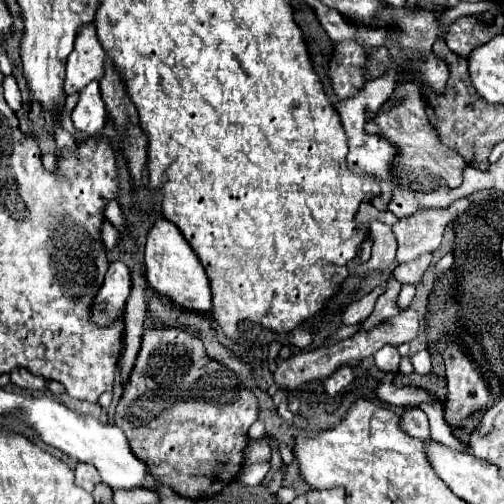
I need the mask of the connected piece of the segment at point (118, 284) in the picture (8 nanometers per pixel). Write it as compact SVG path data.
M113 261L105 275L105 283L95 299L93 321L97 325L109 325L115 317L123 315L125 301L131 291L131 275L125 263Z

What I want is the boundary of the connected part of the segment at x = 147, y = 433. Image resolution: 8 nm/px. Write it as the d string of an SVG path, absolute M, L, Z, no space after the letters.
M145 329L129 385L115 407L115 425L127 435L133 453L149 463L149 471L159 483L185 499L213 497L239 473L247 429L255 421L255 393L231 369L209 359L197 337L179 329Z

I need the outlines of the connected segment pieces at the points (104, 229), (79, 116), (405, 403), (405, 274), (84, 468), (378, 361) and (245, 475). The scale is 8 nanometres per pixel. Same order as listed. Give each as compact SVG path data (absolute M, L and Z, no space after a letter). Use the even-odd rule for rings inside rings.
M103 219L103 223L101 223L101 233L103 233L103 241L105 241L105 247L107 249L111 249L118 242L118 230L113 226L111 221L107 221L107 219Z
M91 81L81 93L79 93L79 103L71 113L71 119L85 137L95 137L101 135L105 127L105 103L101 99L101 89L99 81Z
M389 377L381 381L381 385L375 389L377 397L389 405L395 407L409 407L409 405L421 405L421 403L435 403L435 395L421 387L395 387Z
M425 255L425 257L421 257L421 259L417 259L417 261L399 265L399 267L393 271L393 277L395 281L399 281L400 284L415 283L415 285L417 285L429 265L431 265L431 255Z
M77 463L75 469L75 483L85 489L85 491L93 491L93 487L97 483L101 483L101 477L97 473L97 469L93 465L85 465L85 463Z
M385 345L385 349L379 349L375 353L375 365L381 369L381 371L397 371L401 361L401 355L398 352L396 346Z
M270 461L244 466L235 481L245 486L256 486L261 483L269 469Z

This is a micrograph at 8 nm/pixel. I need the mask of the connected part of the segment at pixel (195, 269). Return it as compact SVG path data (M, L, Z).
M159 217L147 233L145 277L151 289L169 295L177 305L183 305L187 309L201 311L201 313L211 311L211 289L209 289L205 269L199 265L185 237L181 237L181 231L173 227L171 221L165 221L165 217Z

